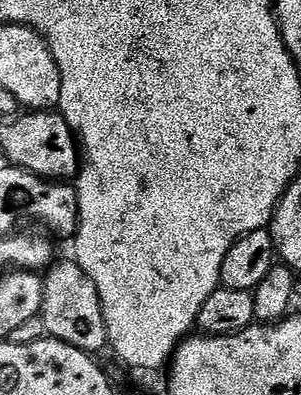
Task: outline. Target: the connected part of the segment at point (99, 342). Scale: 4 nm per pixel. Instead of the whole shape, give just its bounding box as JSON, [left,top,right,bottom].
[42,262,108,353]

